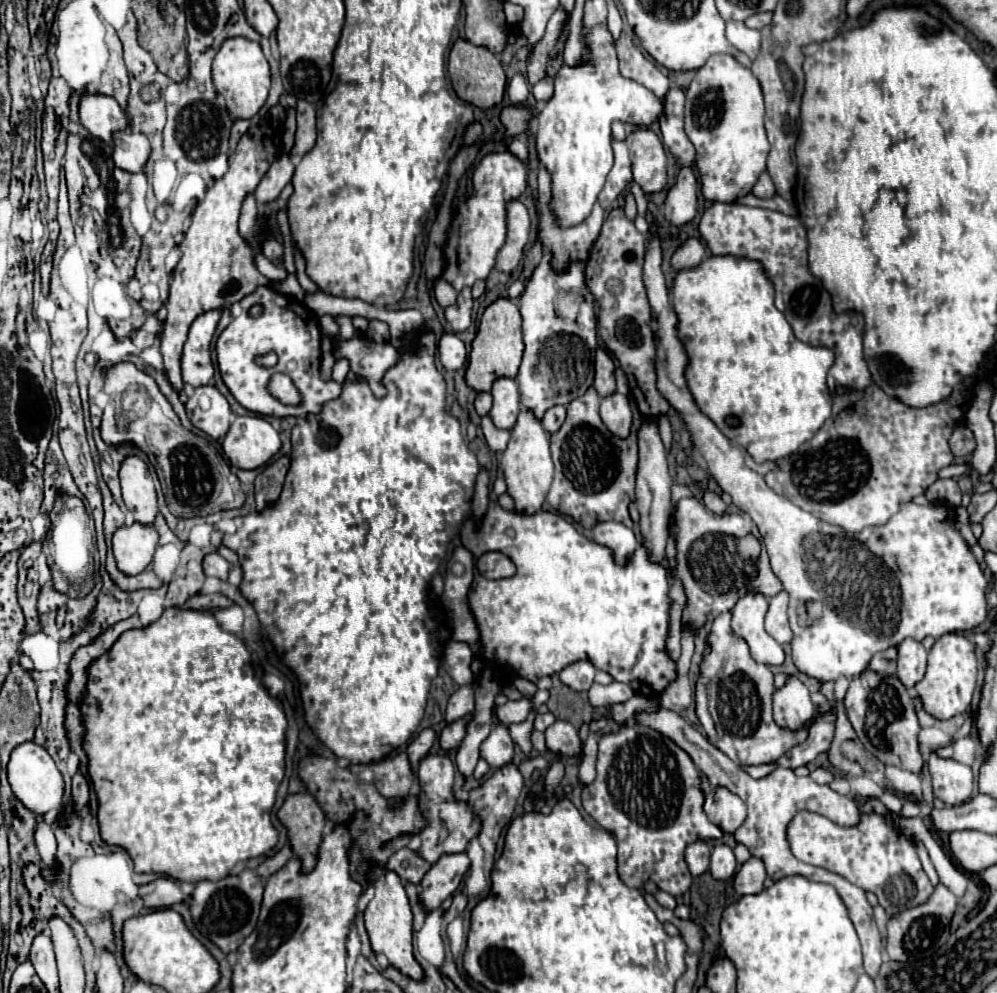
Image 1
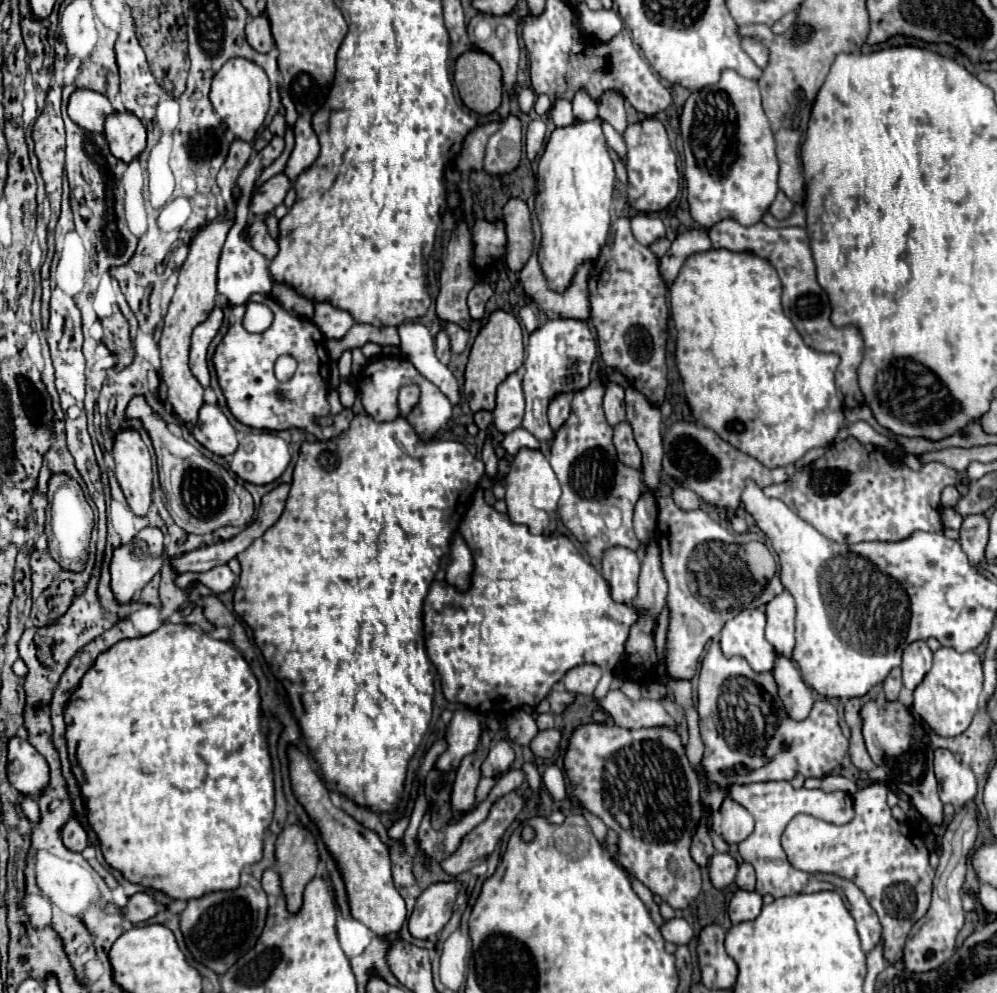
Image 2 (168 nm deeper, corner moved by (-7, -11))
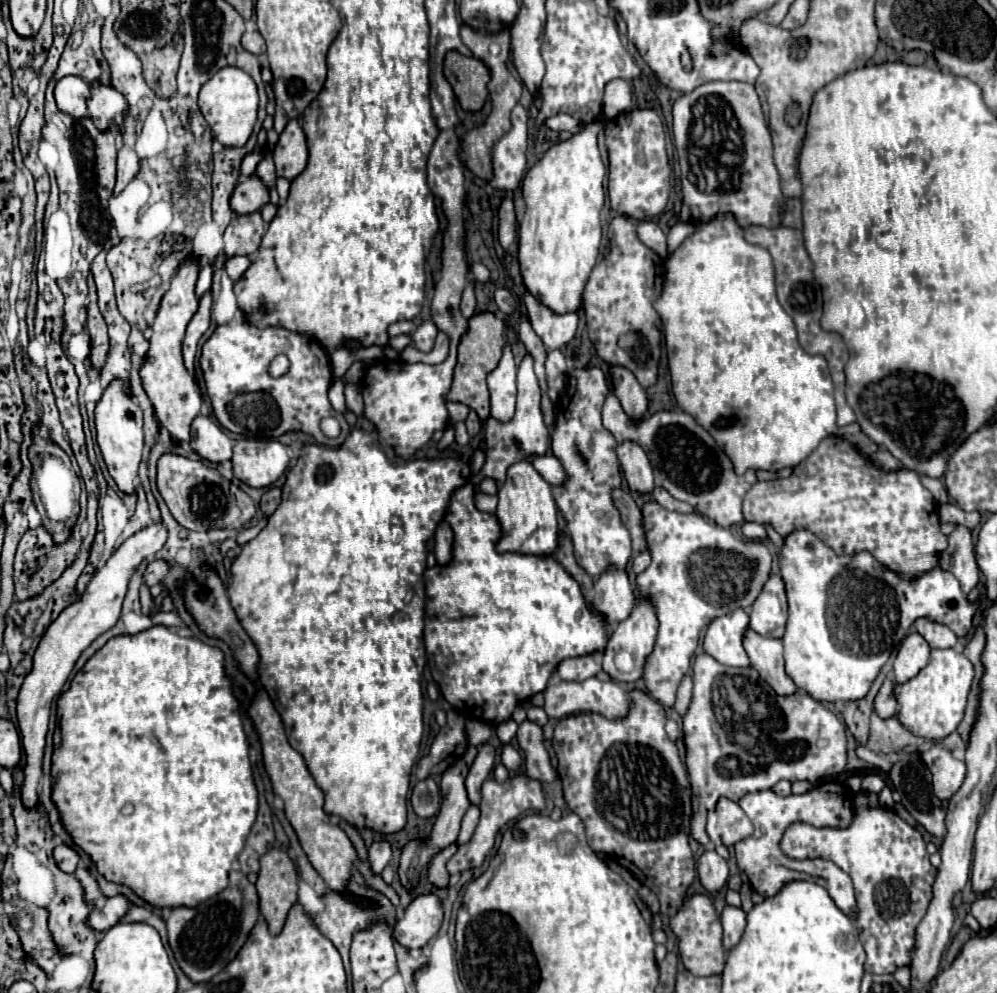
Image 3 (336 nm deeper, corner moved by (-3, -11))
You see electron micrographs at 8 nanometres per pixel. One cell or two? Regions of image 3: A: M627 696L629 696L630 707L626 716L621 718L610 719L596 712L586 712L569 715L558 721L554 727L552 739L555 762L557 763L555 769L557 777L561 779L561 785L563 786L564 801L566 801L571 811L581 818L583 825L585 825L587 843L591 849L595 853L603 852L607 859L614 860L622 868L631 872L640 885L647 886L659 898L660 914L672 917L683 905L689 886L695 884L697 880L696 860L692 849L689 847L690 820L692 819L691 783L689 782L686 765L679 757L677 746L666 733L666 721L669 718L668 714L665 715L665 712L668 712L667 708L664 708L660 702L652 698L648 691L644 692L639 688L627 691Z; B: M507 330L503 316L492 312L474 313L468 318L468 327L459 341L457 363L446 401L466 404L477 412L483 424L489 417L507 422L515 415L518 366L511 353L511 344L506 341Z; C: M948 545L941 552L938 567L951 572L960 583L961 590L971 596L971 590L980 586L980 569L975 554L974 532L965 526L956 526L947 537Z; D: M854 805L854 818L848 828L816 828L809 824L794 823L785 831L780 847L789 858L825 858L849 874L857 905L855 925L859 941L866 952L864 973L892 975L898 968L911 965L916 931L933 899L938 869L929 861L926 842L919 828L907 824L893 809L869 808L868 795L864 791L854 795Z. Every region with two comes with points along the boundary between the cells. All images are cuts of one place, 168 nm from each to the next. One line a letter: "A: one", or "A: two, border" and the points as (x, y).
A: one
B: two, border (505, 340), (500, 360), (485, 377), (489, 394), (490, 416)
C: one
D: one

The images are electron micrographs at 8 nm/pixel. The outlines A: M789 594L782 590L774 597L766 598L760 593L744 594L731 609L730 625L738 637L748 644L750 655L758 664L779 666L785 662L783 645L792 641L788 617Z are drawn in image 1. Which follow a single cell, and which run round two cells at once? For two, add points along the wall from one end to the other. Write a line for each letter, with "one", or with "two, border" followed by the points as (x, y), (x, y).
A: two, border (769, 598), (767, 611), (764, 615), (764, 629), (782, 645)

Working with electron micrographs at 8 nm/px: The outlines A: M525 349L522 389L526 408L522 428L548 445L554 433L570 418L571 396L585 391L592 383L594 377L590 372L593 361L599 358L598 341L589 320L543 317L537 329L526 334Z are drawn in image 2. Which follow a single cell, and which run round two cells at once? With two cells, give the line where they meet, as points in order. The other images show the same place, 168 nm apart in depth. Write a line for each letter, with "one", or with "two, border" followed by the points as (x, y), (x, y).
A: two, border (570, 396), (561, 393), (547, 406), (548, 425), (554, 432)

